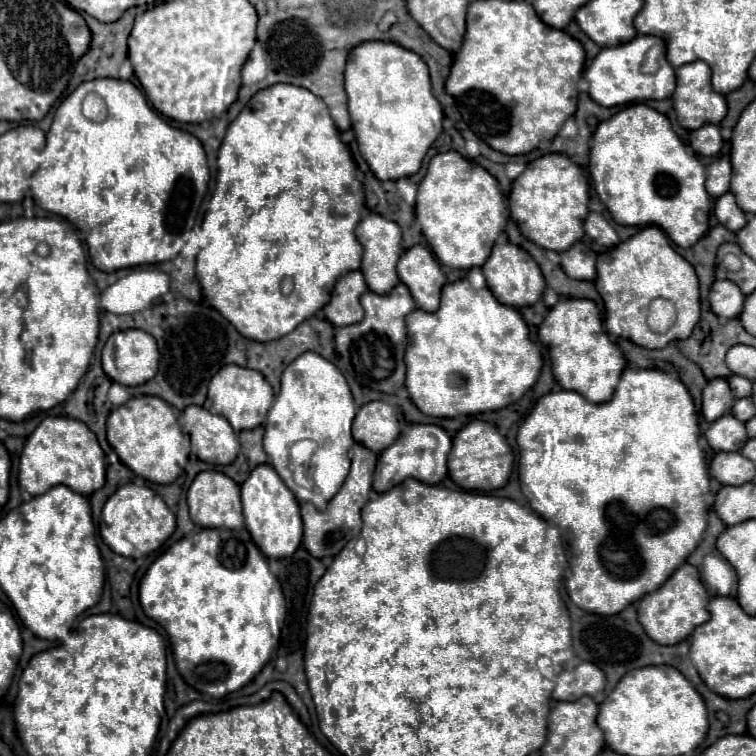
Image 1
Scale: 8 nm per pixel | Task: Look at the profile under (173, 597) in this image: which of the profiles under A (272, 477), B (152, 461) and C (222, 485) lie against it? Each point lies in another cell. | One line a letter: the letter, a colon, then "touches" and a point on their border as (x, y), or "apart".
A: touches (254, 542)
B: apart
C: touches (220, 527)

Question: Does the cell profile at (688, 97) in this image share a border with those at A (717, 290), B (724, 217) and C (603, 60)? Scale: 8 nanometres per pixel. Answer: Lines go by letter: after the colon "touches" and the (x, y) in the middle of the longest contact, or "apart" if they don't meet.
A: apart
B: apart
C: touches (675, 81)

